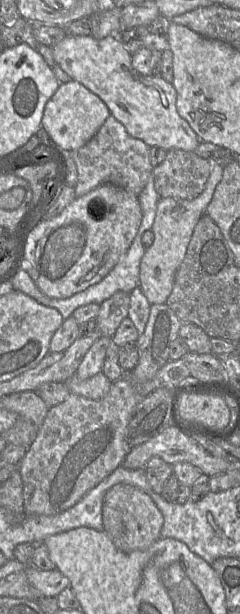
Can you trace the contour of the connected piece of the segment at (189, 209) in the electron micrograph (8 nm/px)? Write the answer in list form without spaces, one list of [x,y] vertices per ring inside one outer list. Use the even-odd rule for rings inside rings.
[[[216,163],[204,190],[193,200],[170,197],[159,199],[151,228],[154,233],[154,241],[145,250],[139,272],[140,287],[151,305],[166,303],[172,292],[176,271],[184,260],[193,230],[199,219],[206,213],[206,208],[213,197],[215,188],[222,179],[223,171],[224,166]]]

